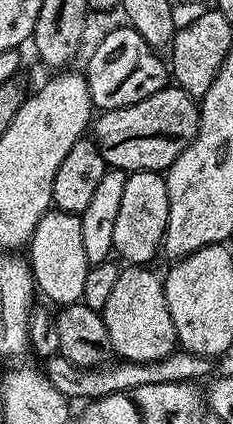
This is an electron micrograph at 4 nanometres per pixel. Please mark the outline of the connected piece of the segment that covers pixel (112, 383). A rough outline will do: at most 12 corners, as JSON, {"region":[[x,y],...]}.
{"region":[[183,349],[154,362],[100,368],[54,356],[45,375],[70,400],[96,400],[143,384],[200,383],[214,359]]}

